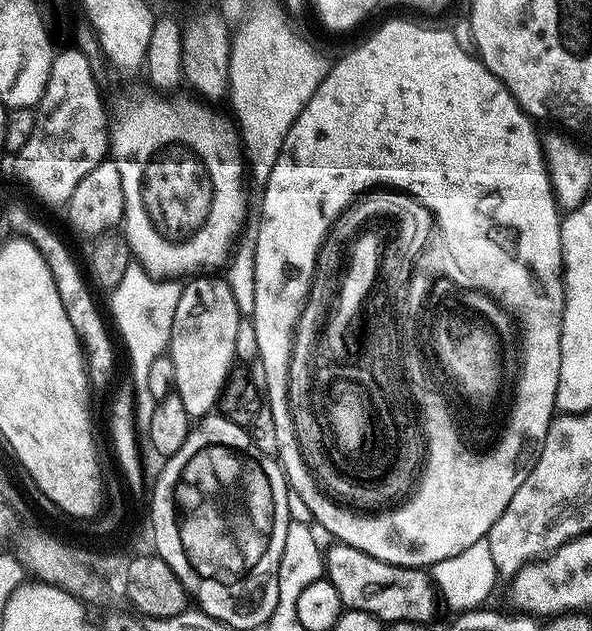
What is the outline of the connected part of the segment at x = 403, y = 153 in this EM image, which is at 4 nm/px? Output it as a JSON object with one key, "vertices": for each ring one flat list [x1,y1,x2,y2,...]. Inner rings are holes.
{"vertices":[[396,19,393,23,384,23,365,43,357,45,353,51,348,51,337,63,333,62,328,69,328,75,318,85,314,97,298,113,290,133,286,133,286,141,278,153,278,161,274,161,274,169,270,173,267,183,263,184,264,200,260,203,258,216,260,228,258,229,257,248,254,252,254,309,250,320,254,327,254,336,257,341,256,359,260,363,260,371,264,374,262,391,266,396,266,402,270,405,271,416,274,417,275,436,278,440,277,453,274,456,279,463,284,479,288,483,289,492,312,514,311,522,326,534,333,535,336,543,345,543,378,561,386,561,390,565,399,567,419,567,421,569,431,568,438,561,446,561,446,557,454,557,462,553,462,549,470,549,470,545,481,542,487,536,488,531,502,517,506,505,510,505,510,497,518,493,518,485,526,481,526,477,532,472,532,466,540,455,542,445,546,441,546,433,550,429,556,410,556,394,558,393,558,369,562,369,562,317,564,316,564,273,562,270,562,241,560,240,561,210,555,201,552,192,551,179,548,176,547,164,544,161,543,148,539,139,534,135,533,120,514,101,514,97,486,69,486,65,471,50,468,51,448,31,439,31,436,27,419,27,416,23,407,23,404,19],[373,189,395,189,416,199,426,210,434,216,434,223,444,227,444,235,448,235,448,247,452,247,452,255,456,255,456,274,467,286,484,287,484,291,492,291,520,315,520,323,524,323,524,351,528,355,525,359,524,380,520,383,520,399,516,403,516,412,512,415,512,427,508,427,508,436,504,444,496,447,492,455,484,455,484,459,476,459,476,455,462,455,462,453,448,453,448,457,442,457,442,453,432,453,432,463,424,460,423,472,414,488,414,493,409,495,399,505,391,509,381,510,379,513,361,513,351,506,343,503,335,503,329,495,317,485,315,477,306,469,306,461,302,461,302,453,298,449,298,437,294,433,294,417,290,413,288,404,288,370,290,369,290,357,292,356,292,345,298,335,301,324,300,315,304,311,304,305,308,302,308,292,312,290,312,280,318,270,316,266,316,254,322,245,322,241,328,235,328,230,333,221,337,219,345,209,350,206,353,199,371,192]]}

